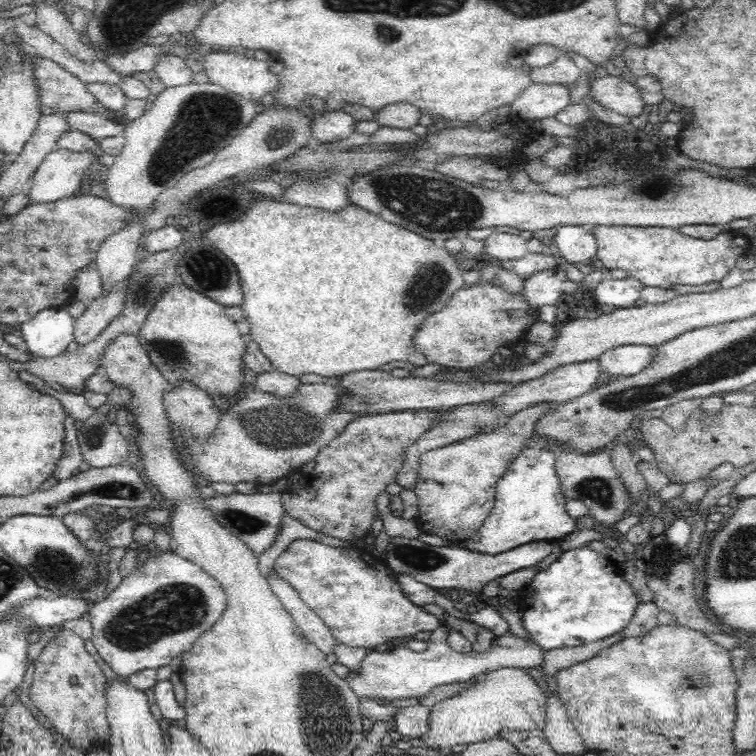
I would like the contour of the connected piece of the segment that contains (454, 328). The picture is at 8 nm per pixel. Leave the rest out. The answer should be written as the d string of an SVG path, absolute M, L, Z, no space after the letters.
M478 282L461 288L448 304L424 316L412 334L412 342L416 350L424 355L427 363L440 364L448 369L476 370L478 364L484 364L488 358L492 358L501 345L511 346L522 338L522 334L537 320L538 310L534 314L530 313L522 295L512 295L501 286Z

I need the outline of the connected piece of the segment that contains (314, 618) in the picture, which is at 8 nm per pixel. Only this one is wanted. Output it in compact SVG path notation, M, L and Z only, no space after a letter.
M270 566L264 574L270 590L302 629L303 635L312 641L322 653L333 653L335 638L322 619L301 598L298 591Z

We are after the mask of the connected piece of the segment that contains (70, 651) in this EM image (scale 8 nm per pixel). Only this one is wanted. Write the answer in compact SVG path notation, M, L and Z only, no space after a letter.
M60 629L38 654L34 663L33 681L29 690L32 704L47 718L49 727L63 739L64 744L89 751L93 742L104 738L108 732L108 721L105 713L107 705L107 679L96 660L88 654L83 640L71 629Z

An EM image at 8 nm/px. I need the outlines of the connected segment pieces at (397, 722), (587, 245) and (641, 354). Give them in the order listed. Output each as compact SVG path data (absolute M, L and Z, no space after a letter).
M404 707L394 720L395 735L407 740L427 738L431 731L431 707Z
M562 225L554 239L558 252L568 264L578 265L585 260L594 259L596 243L592 242L592 236L582 226Z
M622 345L605 350L596 361L608 377L633 376L644 369L652 358L654 347L644 345Z

